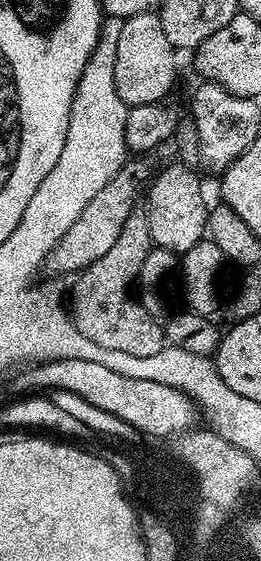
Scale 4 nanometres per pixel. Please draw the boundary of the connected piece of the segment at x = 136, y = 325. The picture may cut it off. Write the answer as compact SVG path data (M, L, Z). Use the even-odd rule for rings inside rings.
M133 213L125 222L121 236L117 236L117 244L113 244L113 248L109 248L109 252L105 252L101 260L88 266L74 279L76 282L71 294L69 290L69 313L75 319L76 328L85 336L89 336L93 344L101 344L101 348L113 348L117 352L129 352L132 356L154 356L156 352L161 352L165 345L164 327L140 304L135 291L141 264L145 264L145 256L149 256L151 249L153 243L149 236L146 213Z

